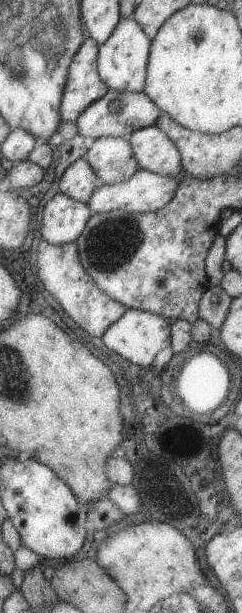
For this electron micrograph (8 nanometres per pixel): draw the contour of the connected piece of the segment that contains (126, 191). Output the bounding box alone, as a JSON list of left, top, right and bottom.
[86,168,180,214]

